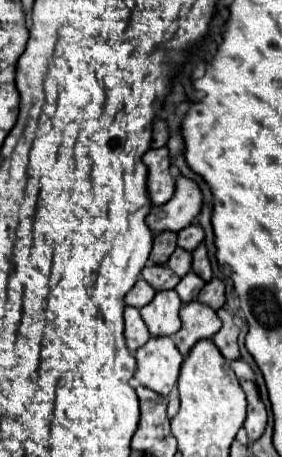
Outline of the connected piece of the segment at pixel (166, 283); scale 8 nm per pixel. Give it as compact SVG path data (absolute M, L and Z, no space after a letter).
M151 264L143 268L143 278L149 282L149 286L155 286L157 292L173 290L179 282L179 278L175 274L171 274L171 270L167 266L151 266Z

